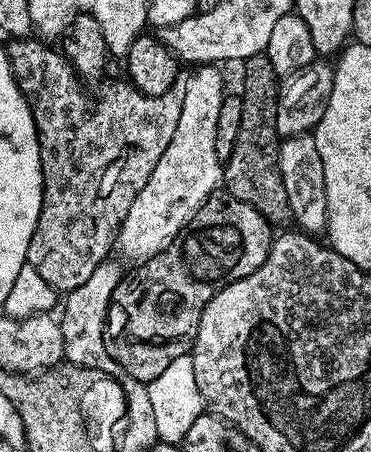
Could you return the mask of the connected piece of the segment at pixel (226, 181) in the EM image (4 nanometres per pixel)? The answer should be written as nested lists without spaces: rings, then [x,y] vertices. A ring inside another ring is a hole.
[[[267,53],[255,54],[243,59],[242,66],[244,66],[244,91],[239,95],[242,100],[242,120],[234,126],[236,139],[233,140],[232,151],[226,154],[226,161],[222,166],[222,182],[225,187],[228,185],[227,193],[231,197],[250,204],[250,208],[257,210],[263,218],[268,219],[269,223],[277,224],[276,222],[289,217],[286,184],[282,184],[282,172],[278,164],[282,139],[276,131],[276,113],[281,83],[270,64]]]

